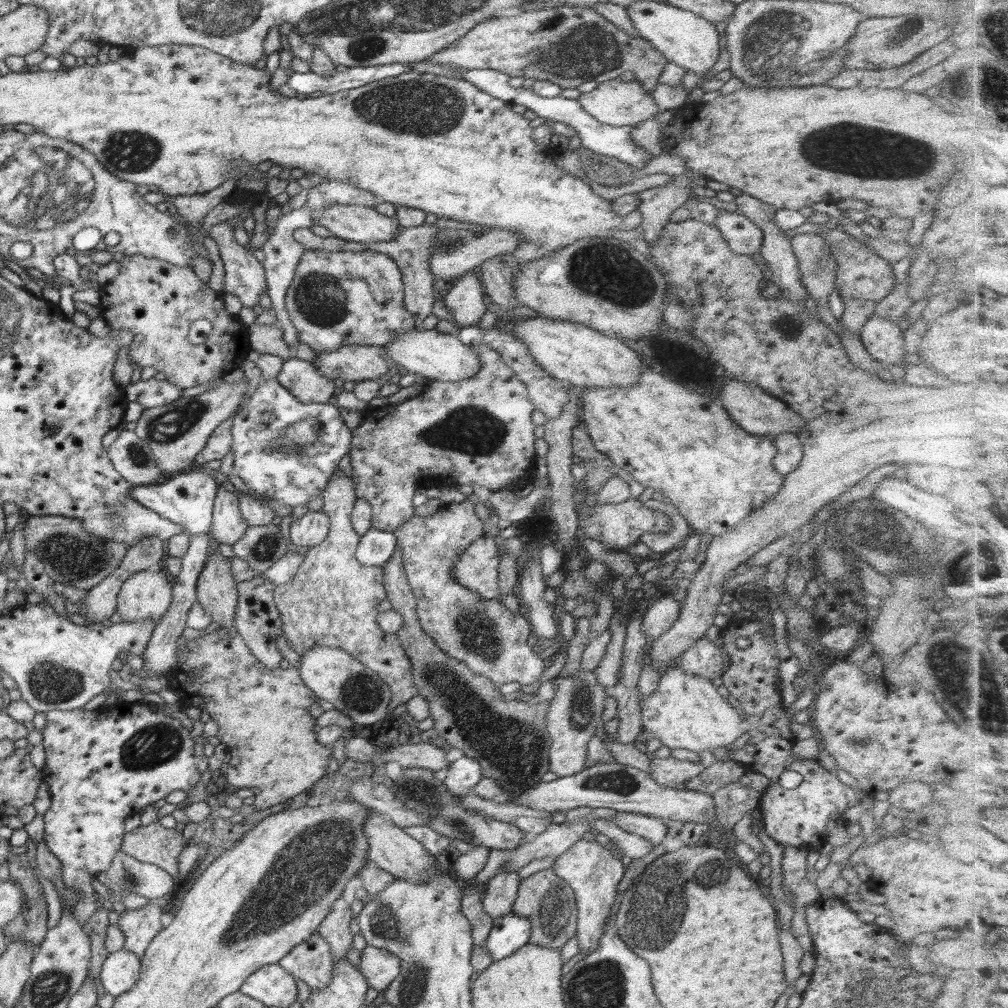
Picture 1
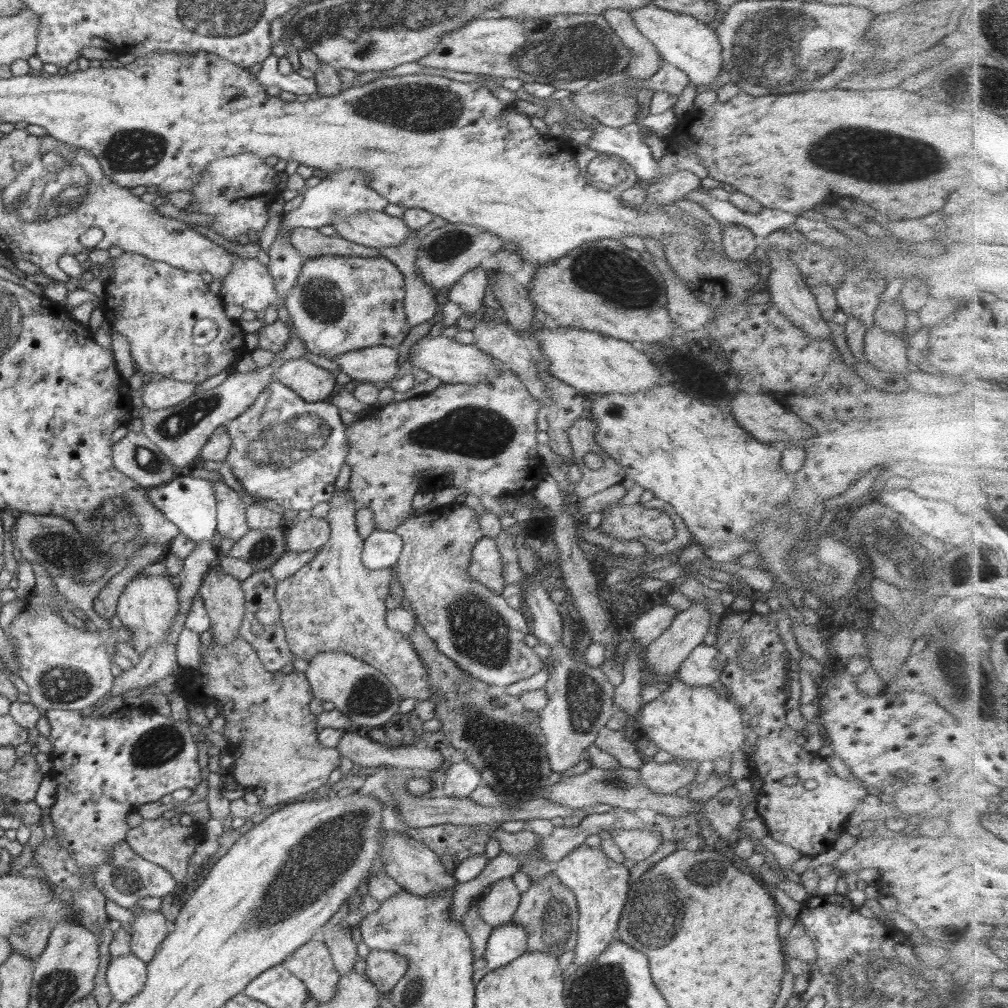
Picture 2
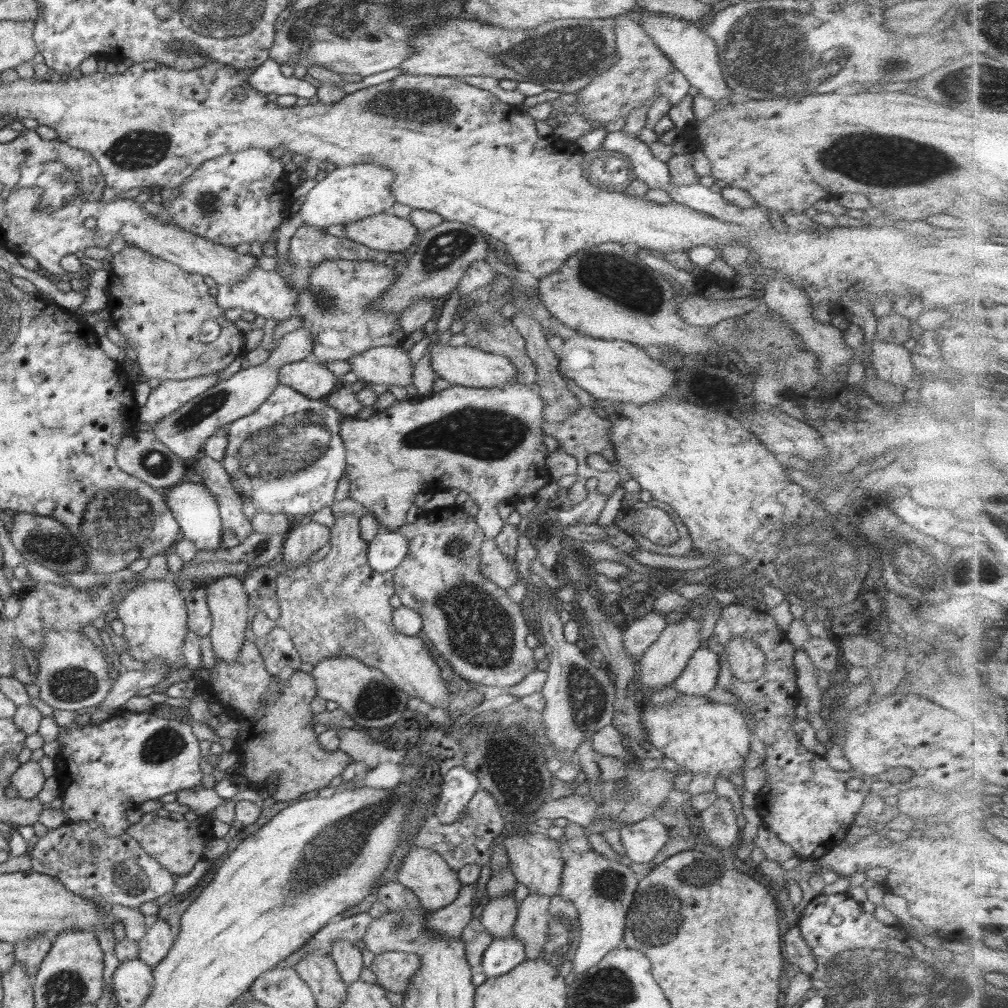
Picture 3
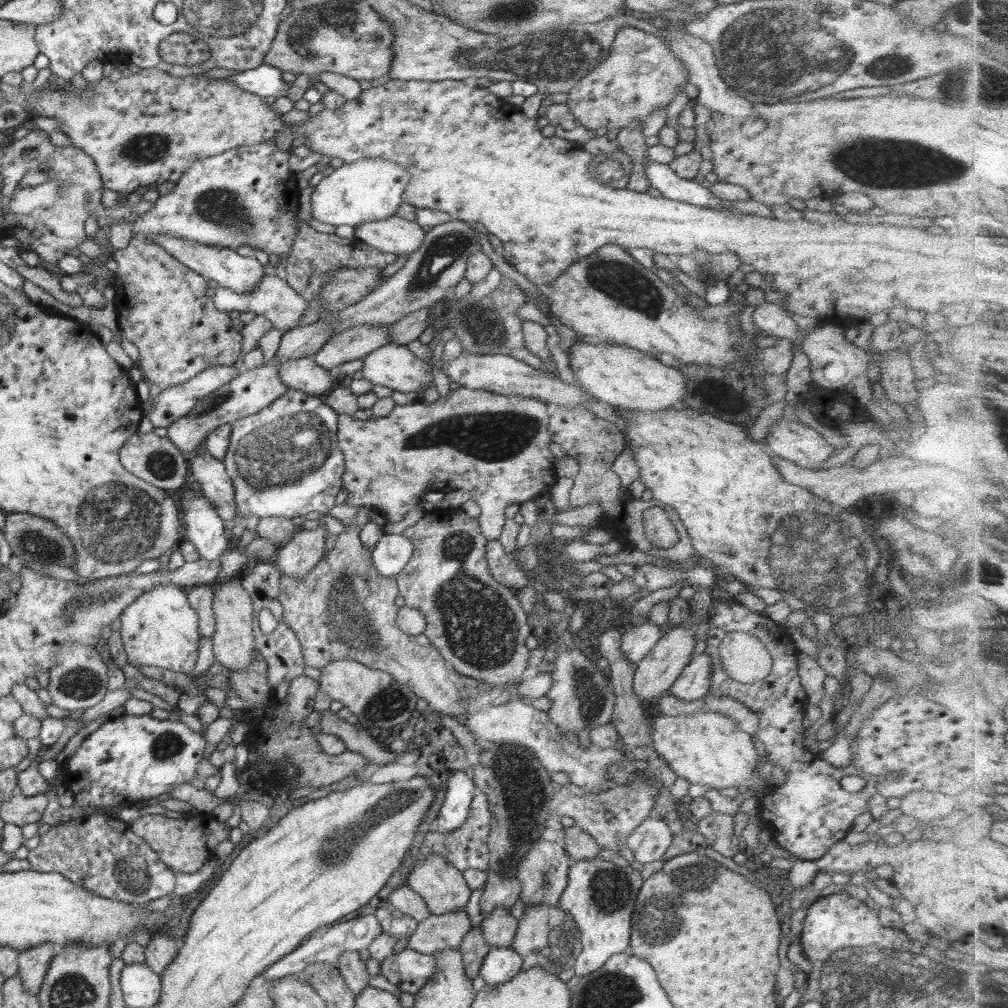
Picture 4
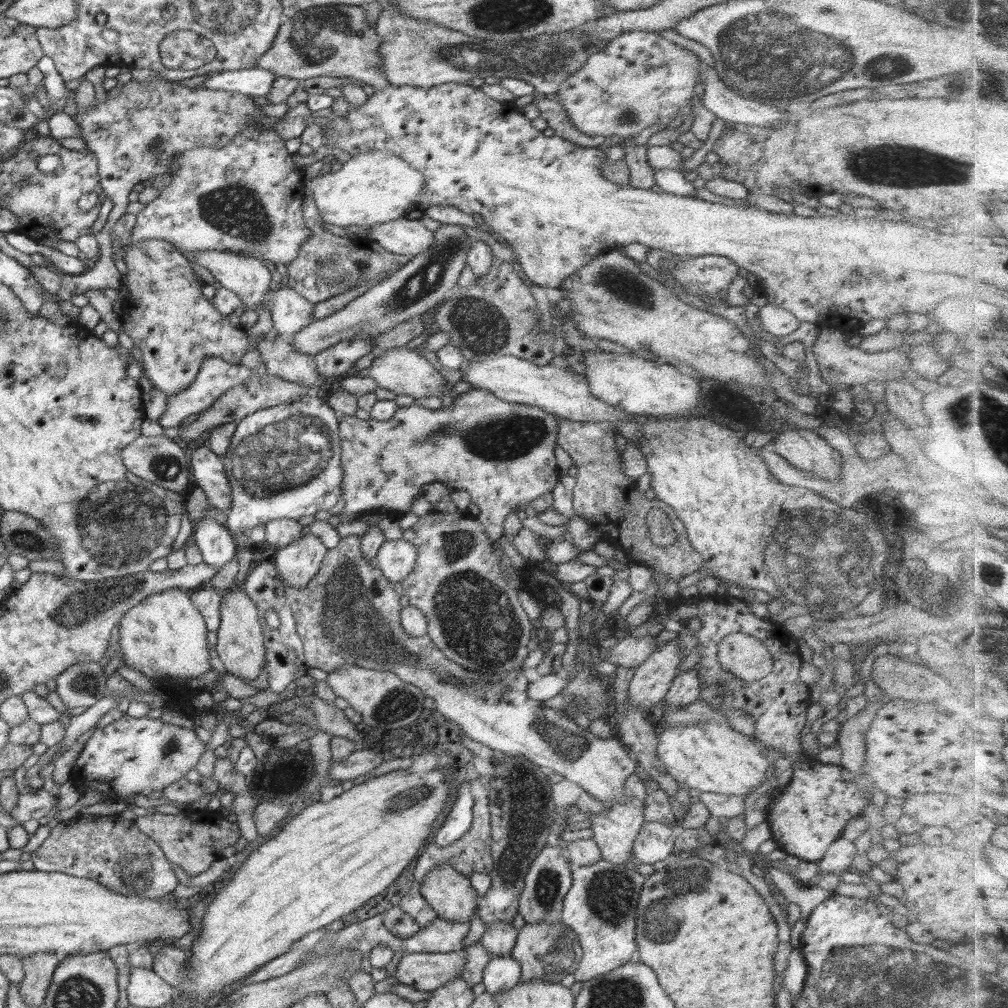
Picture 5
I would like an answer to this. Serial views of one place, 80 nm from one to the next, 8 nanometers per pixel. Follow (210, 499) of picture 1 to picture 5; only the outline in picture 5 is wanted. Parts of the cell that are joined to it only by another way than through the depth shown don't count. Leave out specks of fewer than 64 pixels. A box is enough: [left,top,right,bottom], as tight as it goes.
[193,511,240,570]

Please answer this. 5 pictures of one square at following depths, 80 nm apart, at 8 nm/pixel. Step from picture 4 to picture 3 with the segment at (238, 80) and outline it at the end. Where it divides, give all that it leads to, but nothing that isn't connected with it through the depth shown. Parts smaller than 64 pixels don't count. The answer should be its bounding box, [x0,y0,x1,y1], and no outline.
[247,60,314,98]

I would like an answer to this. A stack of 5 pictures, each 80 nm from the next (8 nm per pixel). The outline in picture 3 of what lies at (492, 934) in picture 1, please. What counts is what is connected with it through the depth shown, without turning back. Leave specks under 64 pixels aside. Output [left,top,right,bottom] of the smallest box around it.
[482,934,526,978]

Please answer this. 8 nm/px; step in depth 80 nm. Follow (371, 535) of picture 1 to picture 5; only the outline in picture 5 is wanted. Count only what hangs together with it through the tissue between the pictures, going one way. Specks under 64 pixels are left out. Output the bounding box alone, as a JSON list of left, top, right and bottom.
[376,538,417,583]

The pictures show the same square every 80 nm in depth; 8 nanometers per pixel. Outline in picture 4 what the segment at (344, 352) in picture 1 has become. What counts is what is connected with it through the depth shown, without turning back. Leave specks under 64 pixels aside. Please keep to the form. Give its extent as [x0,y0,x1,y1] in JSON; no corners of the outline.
[362,343,433,393]

